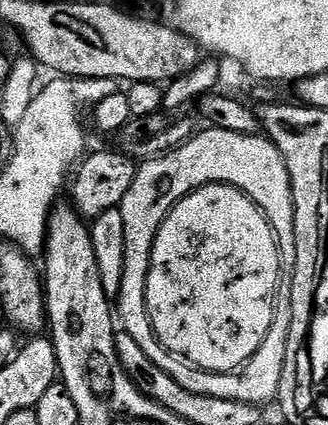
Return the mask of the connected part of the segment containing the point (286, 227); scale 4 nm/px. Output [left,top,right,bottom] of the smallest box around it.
[116,127,294,407]

